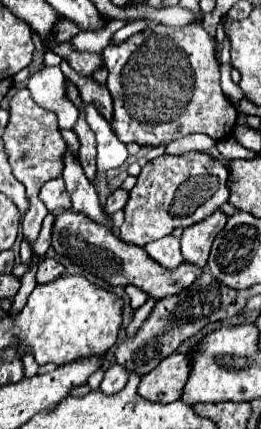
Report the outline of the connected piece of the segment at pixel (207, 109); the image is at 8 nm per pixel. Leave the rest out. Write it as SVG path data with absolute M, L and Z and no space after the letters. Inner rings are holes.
M155 24L131 36L123 44L107 46L101 58L109 72L107 88L113 96L111 130L123 144L137 142L139 146L161 146L197 132L207 134L213 140L223 140L229 136L229 132L233 132L237 124L237 110L221 90L219 64L215 60L215 42L201 24L189 24L181 28Z

